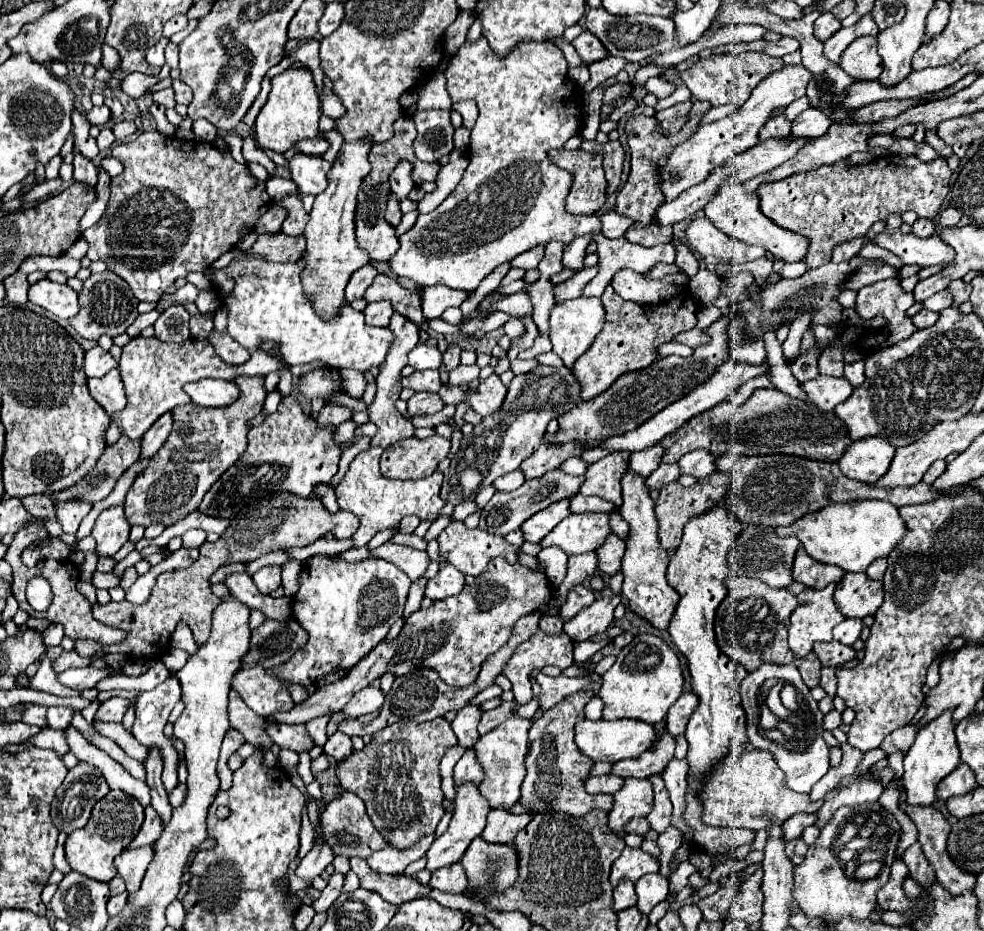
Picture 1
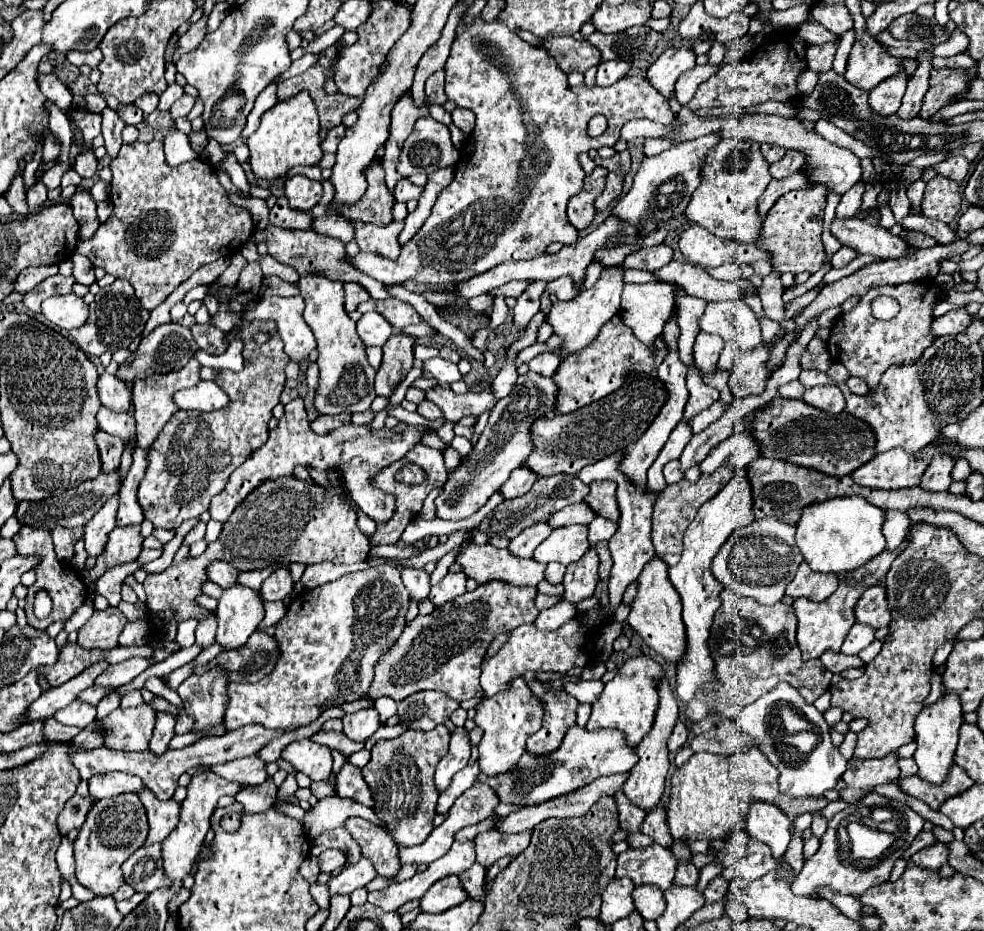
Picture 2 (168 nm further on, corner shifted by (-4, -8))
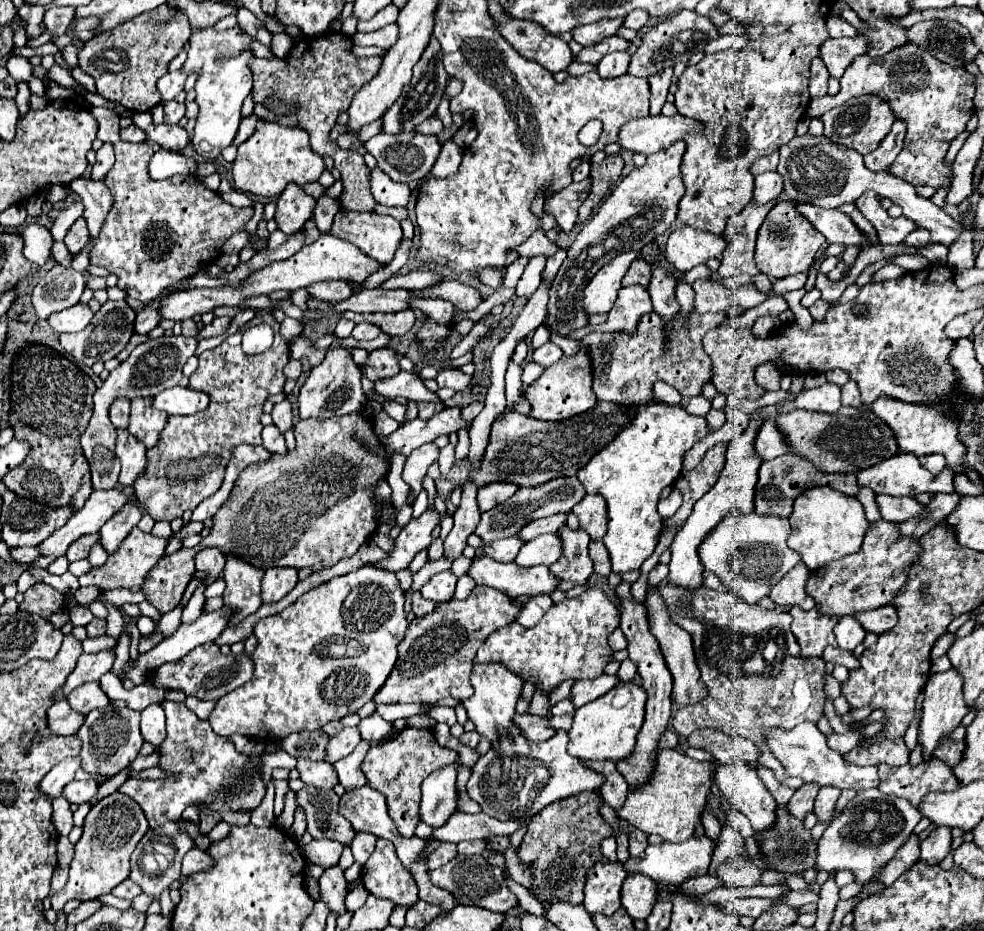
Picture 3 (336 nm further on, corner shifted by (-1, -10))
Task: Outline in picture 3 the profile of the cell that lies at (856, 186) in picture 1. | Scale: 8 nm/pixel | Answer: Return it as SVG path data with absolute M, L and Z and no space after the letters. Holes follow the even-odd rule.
M780 201L766 215L766 221L762 223L762 227L758 231L756 265L770 279L782 279L788 275L796 275L796 273L810 269L814 255L822 243L824 243L824 237L812 227L812 223L808 223L808 219L804 219L804 215L798 213L796 203Z

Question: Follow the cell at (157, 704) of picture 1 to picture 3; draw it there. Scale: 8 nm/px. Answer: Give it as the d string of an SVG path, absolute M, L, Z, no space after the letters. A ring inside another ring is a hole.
M112 705L90 711L82 723L82 727L76 731L76 737L82 741L82 769L90 773L108 773L114 775L126 765L130 765L144 745L142 733L140 733L140 711L134 711L130 707L116 709Z

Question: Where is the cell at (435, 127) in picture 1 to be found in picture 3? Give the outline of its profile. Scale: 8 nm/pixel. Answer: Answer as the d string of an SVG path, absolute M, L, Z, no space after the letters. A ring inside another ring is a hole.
M378 133L372 139L366 141L368 143L368 153L372 153L378 161L378 167L388 173L392 177L392 181L402 181L402 183L410 183L410 181L420 181L428 175L428 171L432 169L432 165L436 163L438 155L440 155L440 141L436 135L422 135L422 133L402 133L402 135L384 135Z

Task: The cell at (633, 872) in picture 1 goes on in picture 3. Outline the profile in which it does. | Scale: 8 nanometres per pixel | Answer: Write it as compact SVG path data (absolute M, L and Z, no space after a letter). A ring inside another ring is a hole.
M704 835L704 837L692 837L686 839L682 843L668 843L664 841L662 845L648 845L646 847L646 855L644 857L630 857L628 861L622 863L626 873L642 873L646 877L650 877L656 883L662 885L676 885L688 877L696 877L696 875L706 875L708 873L708 865L712 859L712 851L714 851L714 843Z

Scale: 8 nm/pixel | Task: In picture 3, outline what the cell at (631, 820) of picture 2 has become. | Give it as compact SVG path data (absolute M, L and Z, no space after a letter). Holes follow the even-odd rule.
M588 761L588 765L602 773L606 777L604 785L600 787L600 795L602 799L616 811L624 805L626 801L626 795L628 795L628 783L626 779L622 777L622 773L616 769L614 761Z

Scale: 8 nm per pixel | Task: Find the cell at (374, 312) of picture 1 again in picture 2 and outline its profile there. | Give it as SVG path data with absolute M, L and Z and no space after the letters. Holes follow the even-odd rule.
M365 313L357 321L357 333L365 345L385 345L393 335L393 327L379 313Z

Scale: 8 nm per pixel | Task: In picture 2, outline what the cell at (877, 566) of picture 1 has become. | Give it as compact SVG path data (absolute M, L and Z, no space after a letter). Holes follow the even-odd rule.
M885 511L885 523L883 523L883 535L887 539L887 549L897 549L897 545L905 539L909 533L909 517L899 511Z

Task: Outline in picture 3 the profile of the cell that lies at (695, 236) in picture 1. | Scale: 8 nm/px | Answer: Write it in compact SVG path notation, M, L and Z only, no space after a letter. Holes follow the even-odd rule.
M678 227L670 233L666 245L666 259L680 271L690 271L696 265L704 265L712 257L722 257L728 241L722 235L696 231L692 227Z

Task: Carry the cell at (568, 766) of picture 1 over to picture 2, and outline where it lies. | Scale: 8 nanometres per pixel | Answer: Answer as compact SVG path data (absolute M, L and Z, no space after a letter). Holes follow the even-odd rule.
M537 679L527 681L527 685L533 695L539 697L545 711L541 729L527 739L527 751L533 755L545 755L555 751L561 745L565 731L575 725L575 709L579 703L563 689L551 689Z

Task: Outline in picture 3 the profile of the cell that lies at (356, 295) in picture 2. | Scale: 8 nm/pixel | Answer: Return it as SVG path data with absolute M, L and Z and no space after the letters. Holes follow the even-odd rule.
M322 281L322 283L312 283L312 287L306 287L306 289L310 297L318 301L326 301L330 305L336 305L354 295L352 287L346 281Z

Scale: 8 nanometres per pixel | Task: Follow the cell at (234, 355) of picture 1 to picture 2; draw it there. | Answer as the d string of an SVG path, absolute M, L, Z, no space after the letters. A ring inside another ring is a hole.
M195 323L191 327L191 333L193 333L193 339L199 345L199 349L203 349L211 355L225 353L225 349L227 349L225 333L221 329L217 329L213 323L203 323L203 325Z

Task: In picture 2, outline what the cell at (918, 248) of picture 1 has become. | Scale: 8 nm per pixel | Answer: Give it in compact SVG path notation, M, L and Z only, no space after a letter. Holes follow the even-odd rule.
M857 215L849 219L835 217L831 223L831 233L841 241L841 245L847 245L861 255L867 253L881 259L901 259L907 255L907 241L891 235L881 225L863 221Z

